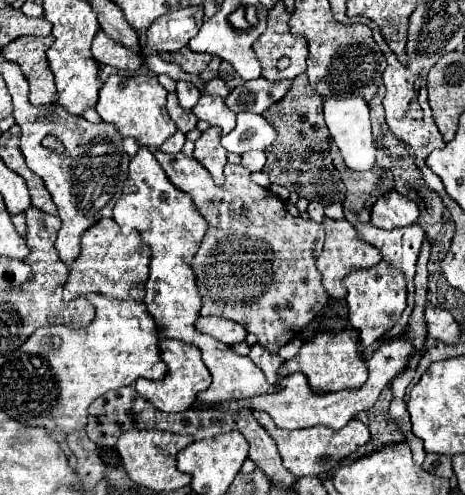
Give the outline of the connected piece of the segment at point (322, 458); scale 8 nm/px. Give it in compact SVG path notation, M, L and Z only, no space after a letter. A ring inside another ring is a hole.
M253 411L253 415L259 421L259 425L263 425L269 431L269 435L275 439L275 443L279 447L279 453L283 457L283 465L295 477L307 477L307 475L311 475L311 477L319 477L321 475L323 477L323 475L331 473L345 457L349 457L353 451L357 451L361 445L365 445L369 441L369 429L359 419L351 419L339 431L329 429L325 425L315 425L315 427L309 427L309 429L289 431L289 429L279 429L267 413Z

